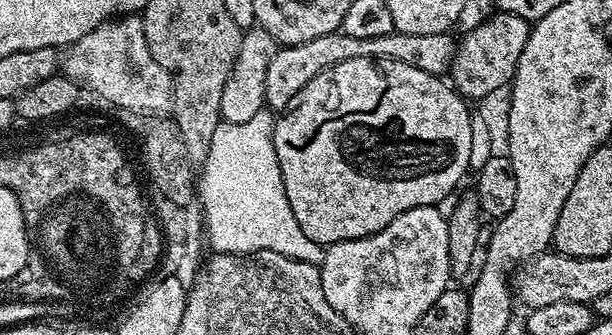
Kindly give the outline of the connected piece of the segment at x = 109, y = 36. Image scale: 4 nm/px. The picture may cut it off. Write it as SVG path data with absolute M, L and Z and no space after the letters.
M138 16L112 18L92 28L88 36L80 36L80 40L73 42L65 51L60 62L60 70L65 77L81 84L85 89L87 86L88 89L95 90L104 101L111 102L109 105L114 108L150 114L155 109L159 112L162 106L173 104L173 81L169 73L156 62L155 57L149 52L148 43L145 40L144 24Z

